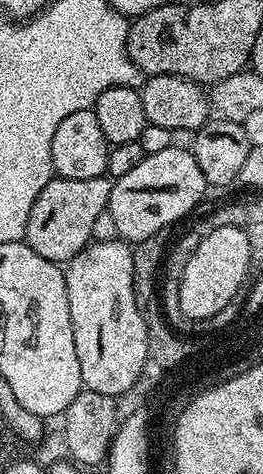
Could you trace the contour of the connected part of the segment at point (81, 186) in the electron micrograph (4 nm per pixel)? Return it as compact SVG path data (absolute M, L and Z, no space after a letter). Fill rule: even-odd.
M106 175L87 179L51 179L48 185L44 185L44 189L40 189L40 197L36 197L32 213L28 213L24 241L48 261L59 265L69 263L90 246L92 224L102 211L107 210L111 186L111 180Z

